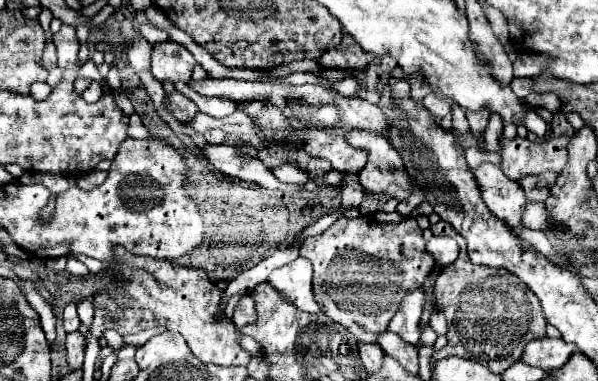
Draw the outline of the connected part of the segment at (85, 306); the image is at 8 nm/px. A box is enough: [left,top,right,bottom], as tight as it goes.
[77,300,93,328]

